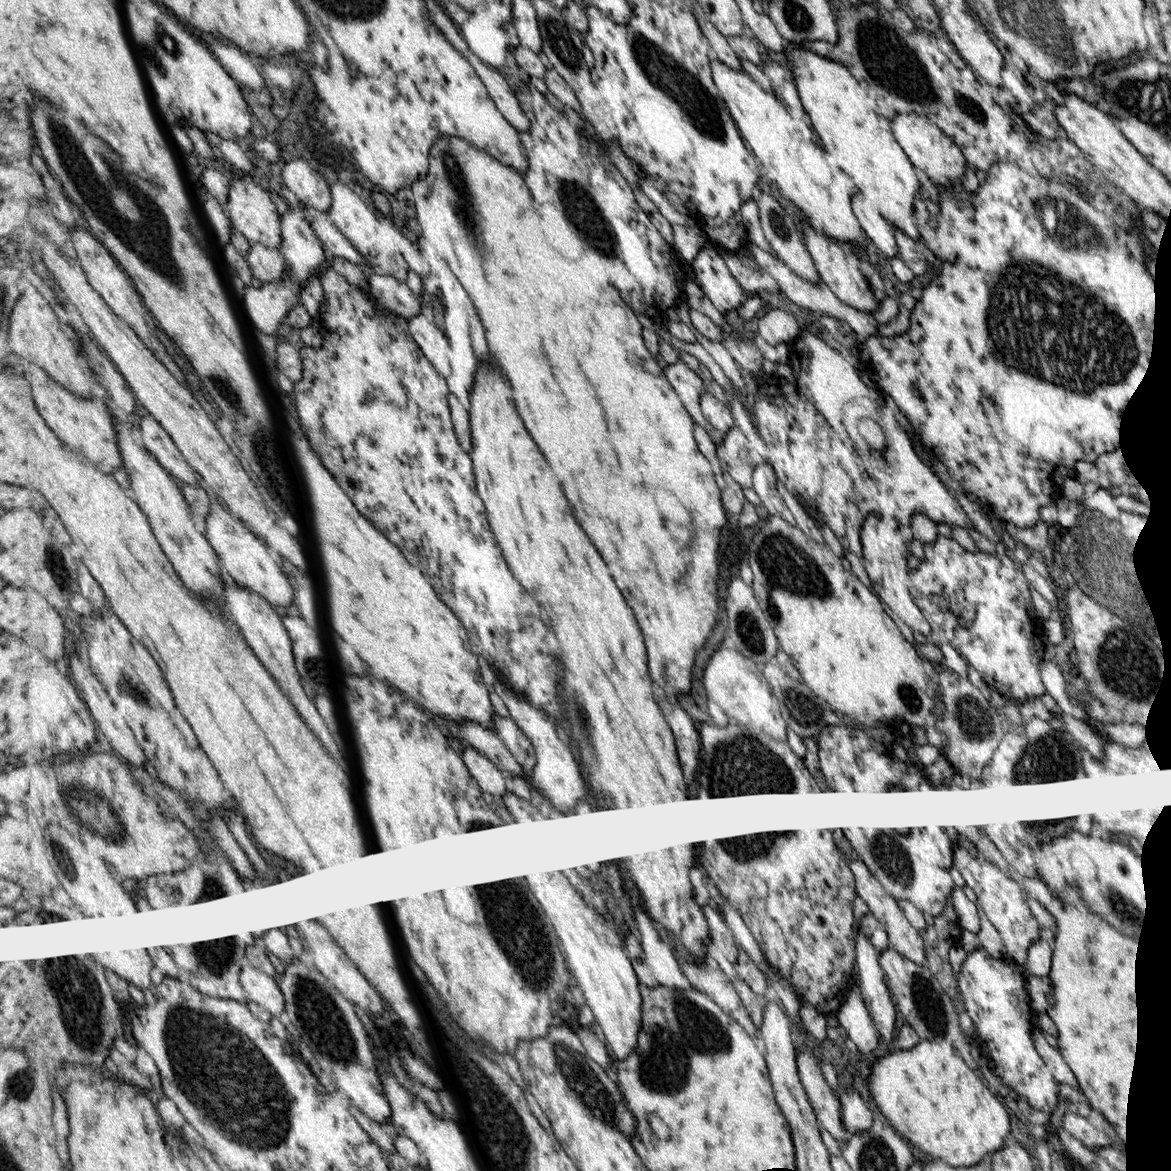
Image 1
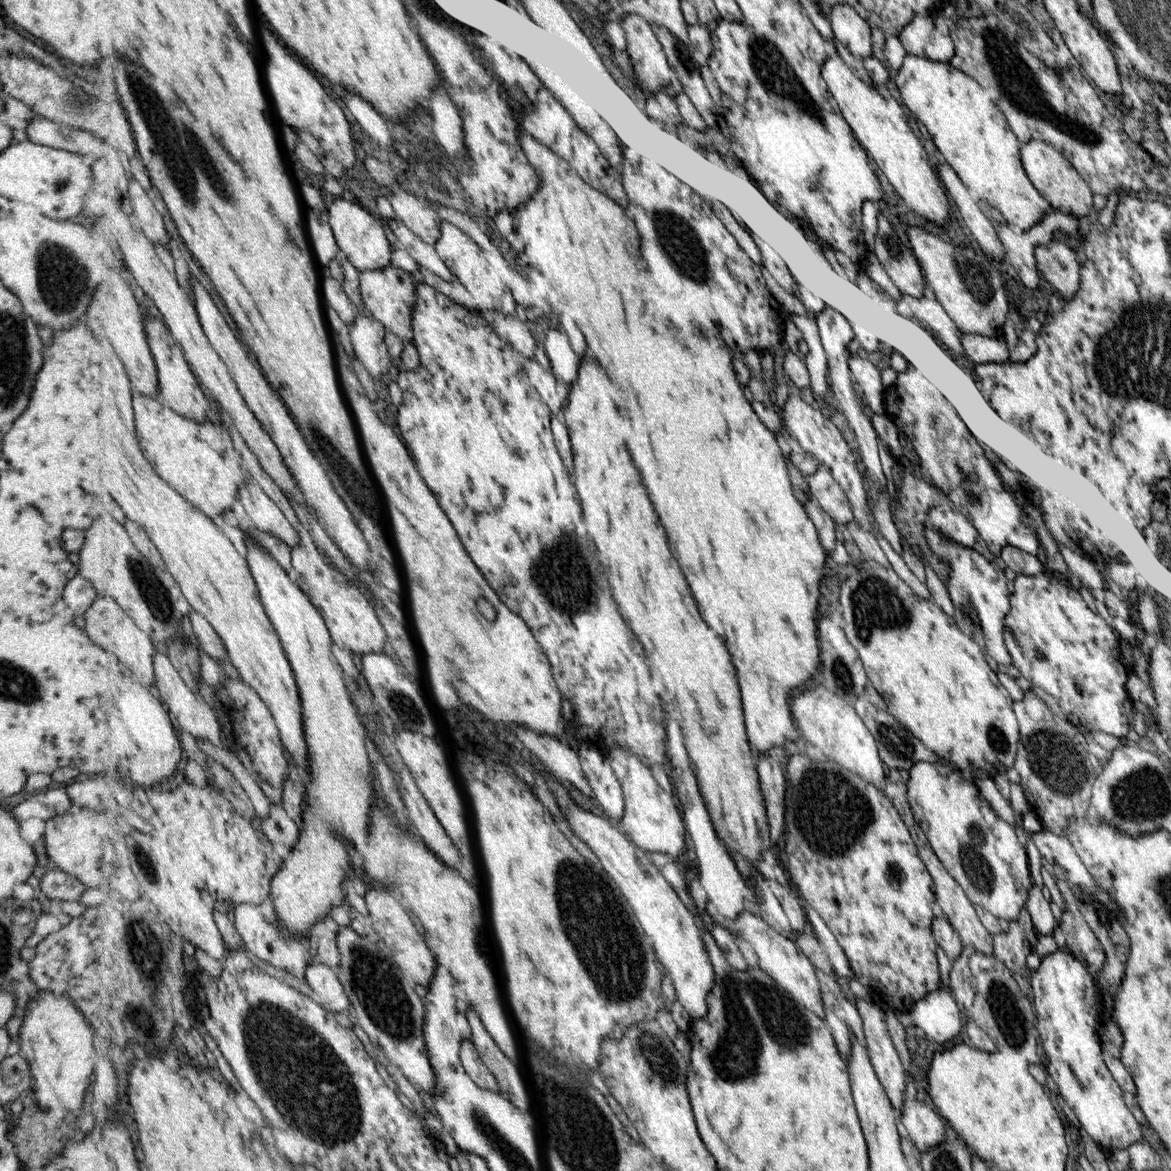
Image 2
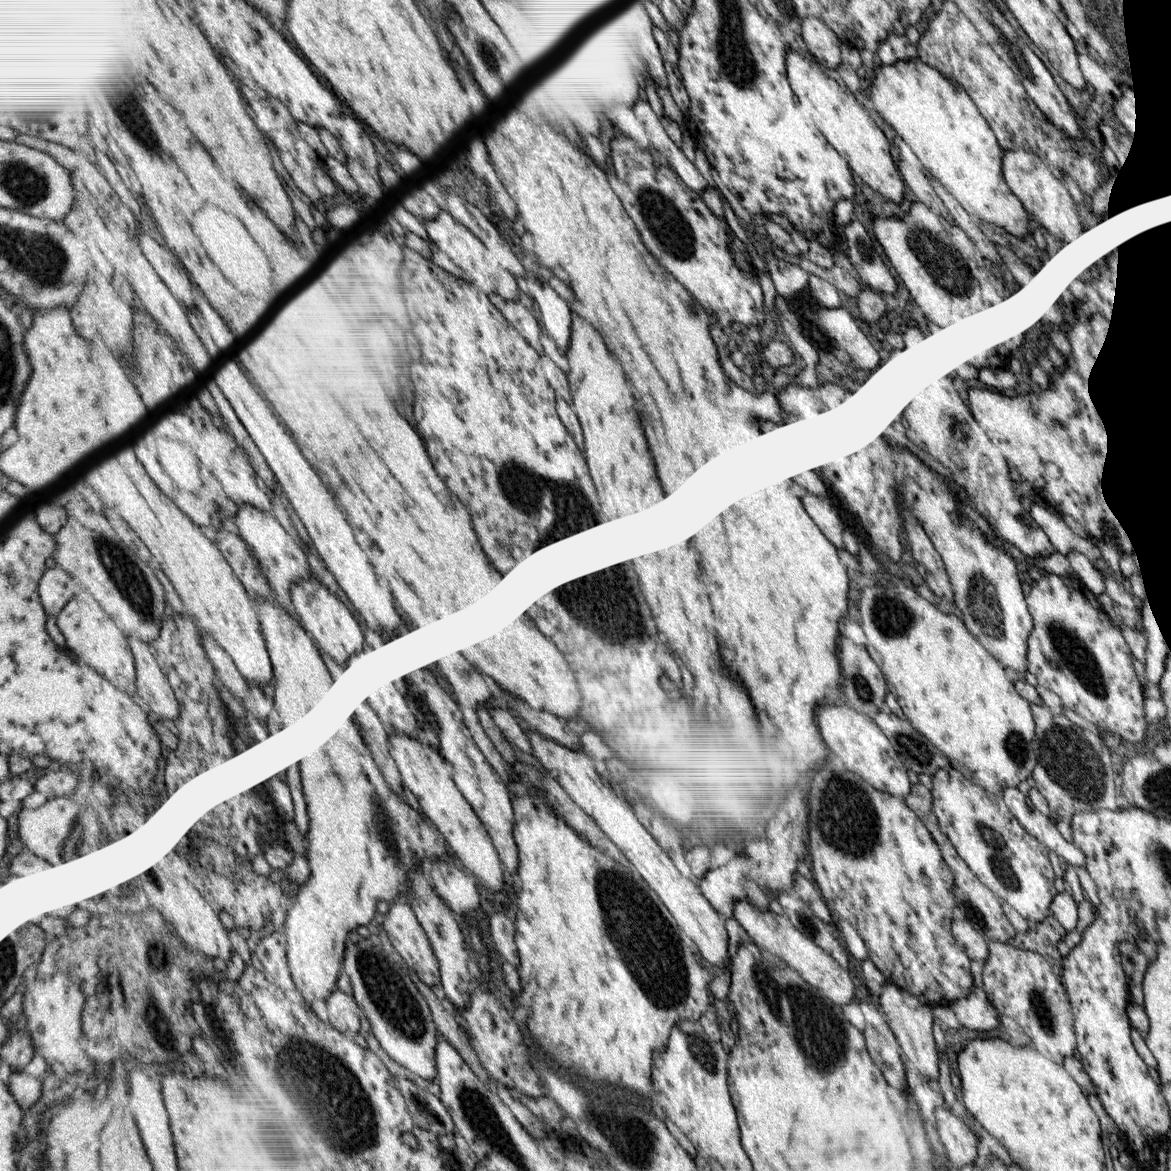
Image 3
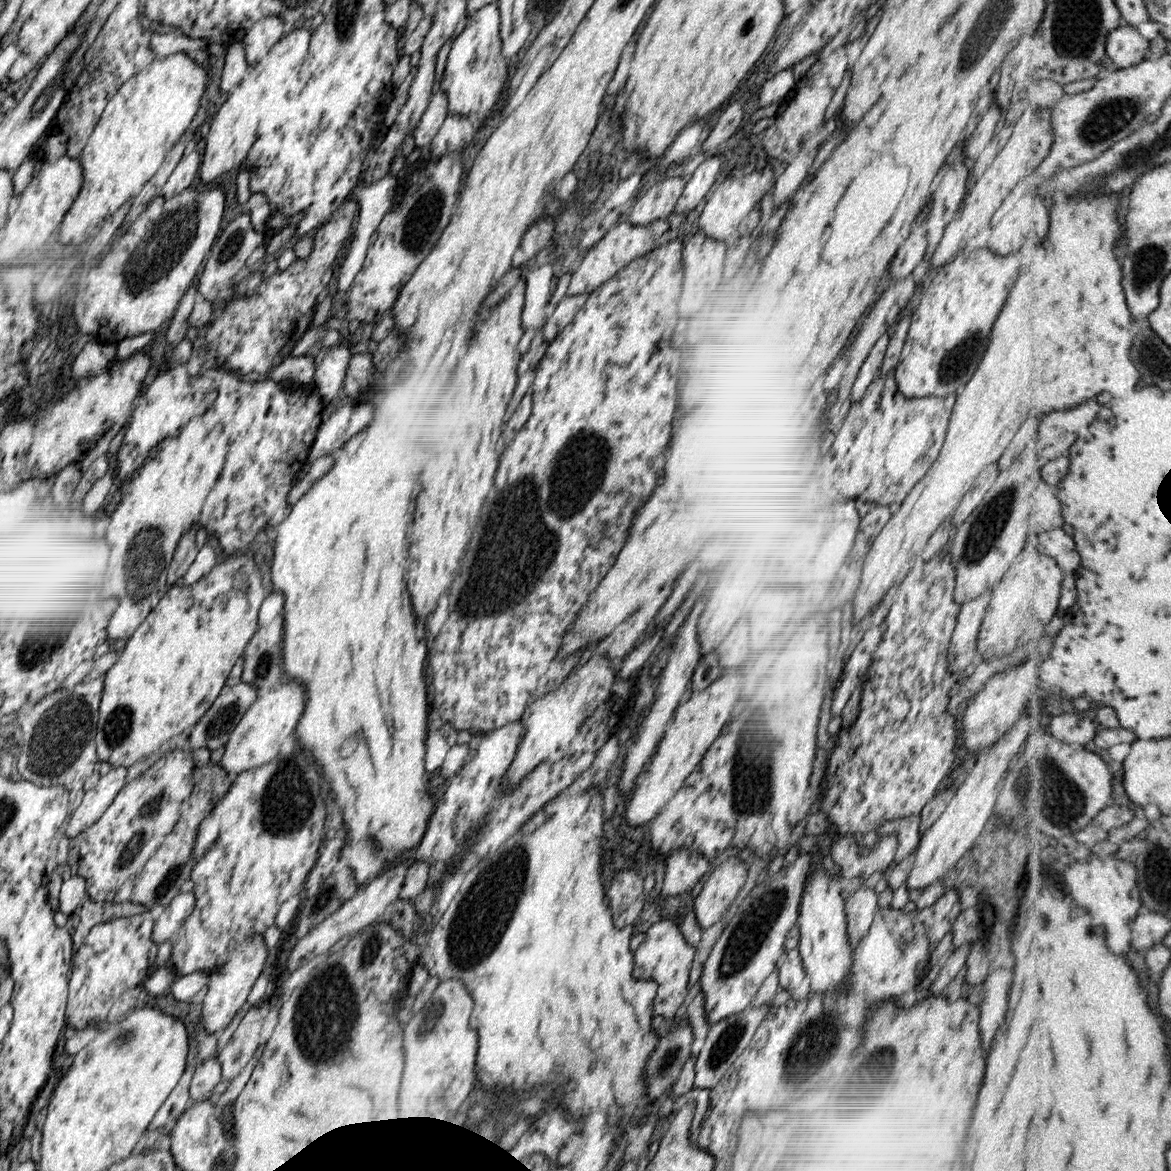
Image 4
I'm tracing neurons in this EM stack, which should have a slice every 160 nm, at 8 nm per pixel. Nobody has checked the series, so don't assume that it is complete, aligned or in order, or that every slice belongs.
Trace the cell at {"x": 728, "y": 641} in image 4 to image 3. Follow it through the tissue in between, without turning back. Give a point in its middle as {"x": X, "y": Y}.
{"x": 389, "y": 701}

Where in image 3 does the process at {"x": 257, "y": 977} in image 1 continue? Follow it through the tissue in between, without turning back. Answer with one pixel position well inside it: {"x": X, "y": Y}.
{"x": 343, "y": 1012}

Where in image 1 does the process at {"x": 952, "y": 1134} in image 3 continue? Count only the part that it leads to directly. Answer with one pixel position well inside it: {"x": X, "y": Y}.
{"x": 857, "y": 1118}

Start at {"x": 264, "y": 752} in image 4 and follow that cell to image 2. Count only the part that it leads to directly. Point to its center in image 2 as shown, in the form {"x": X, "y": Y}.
{"x": 835, "y": 727}

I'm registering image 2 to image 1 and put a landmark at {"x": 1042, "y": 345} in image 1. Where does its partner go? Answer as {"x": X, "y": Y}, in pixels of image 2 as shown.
{"x": 1143, "y": 355}

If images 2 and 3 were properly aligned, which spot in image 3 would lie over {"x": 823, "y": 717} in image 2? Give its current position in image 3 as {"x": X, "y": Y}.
{"x": 832, "y": 711}

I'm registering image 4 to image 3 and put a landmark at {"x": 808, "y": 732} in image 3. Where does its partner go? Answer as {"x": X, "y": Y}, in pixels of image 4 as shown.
{"x": 329, "y": 692}

